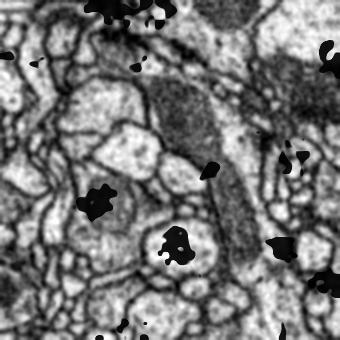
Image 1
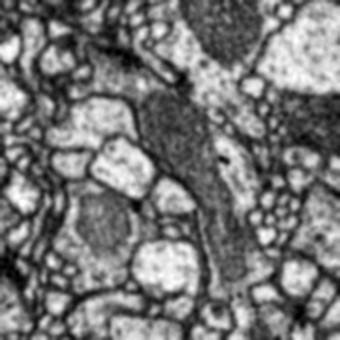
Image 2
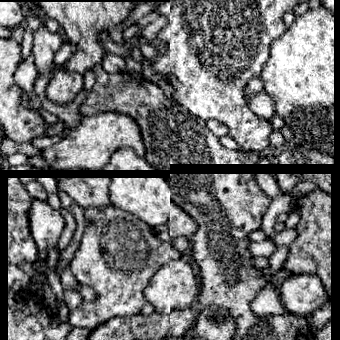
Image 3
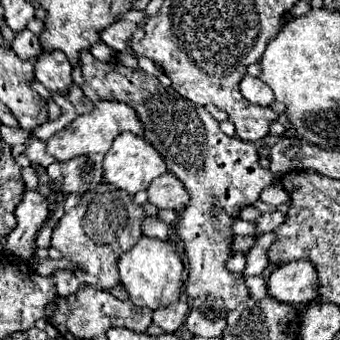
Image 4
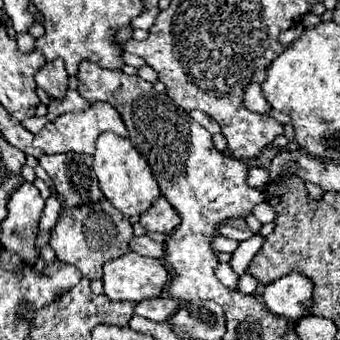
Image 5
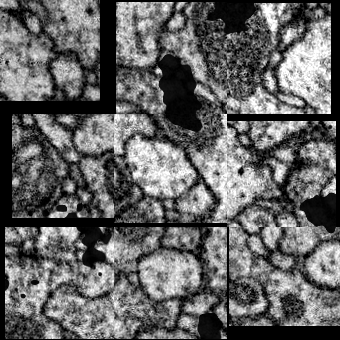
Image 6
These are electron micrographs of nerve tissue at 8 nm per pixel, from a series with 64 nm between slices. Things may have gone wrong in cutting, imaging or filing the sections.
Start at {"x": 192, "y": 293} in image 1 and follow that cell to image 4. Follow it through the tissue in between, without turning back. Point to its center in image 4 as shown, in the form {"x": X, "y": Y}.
{"x": 171, "y": 319}

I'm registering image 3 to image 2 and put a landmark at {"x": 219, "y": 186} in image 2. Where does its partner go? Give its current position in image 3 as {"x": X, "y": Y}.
{"x": 221, "y": 209}

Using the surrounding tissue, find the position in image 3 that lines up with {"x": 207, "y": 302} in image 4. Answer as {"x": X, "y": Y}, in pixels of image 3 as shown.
{"x": 213, "y": 308}

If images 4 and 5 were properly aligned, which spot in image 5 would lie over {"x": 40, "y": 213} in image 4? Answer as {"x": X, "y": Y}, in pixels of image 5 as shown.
{"x": 37, "y": 199}

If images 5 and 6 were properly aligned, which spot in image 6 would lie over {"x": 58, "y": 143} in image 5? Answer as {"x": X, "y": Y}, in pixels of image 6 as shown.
{"x": 98, "y": 139}

